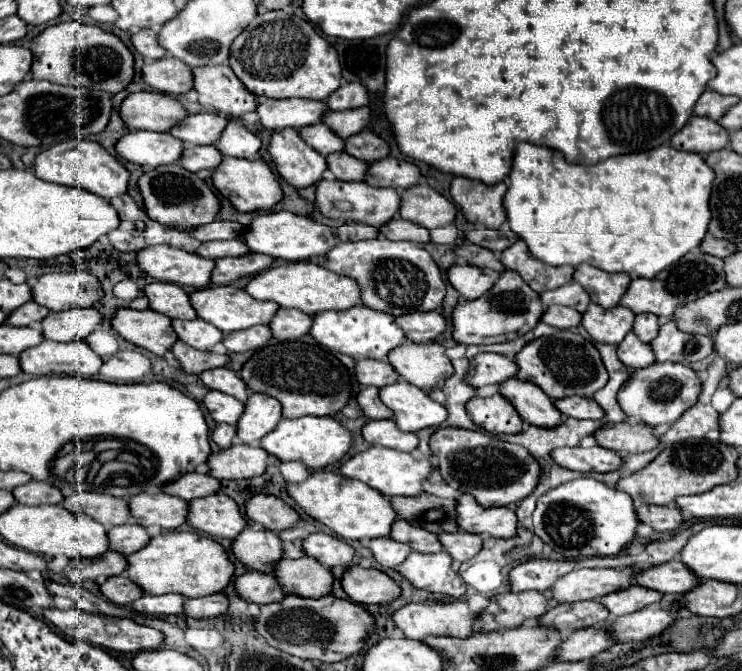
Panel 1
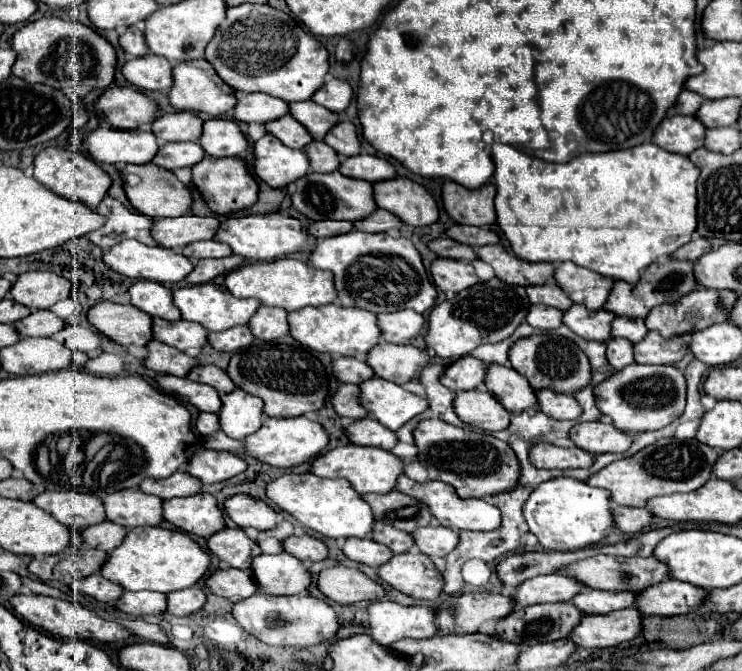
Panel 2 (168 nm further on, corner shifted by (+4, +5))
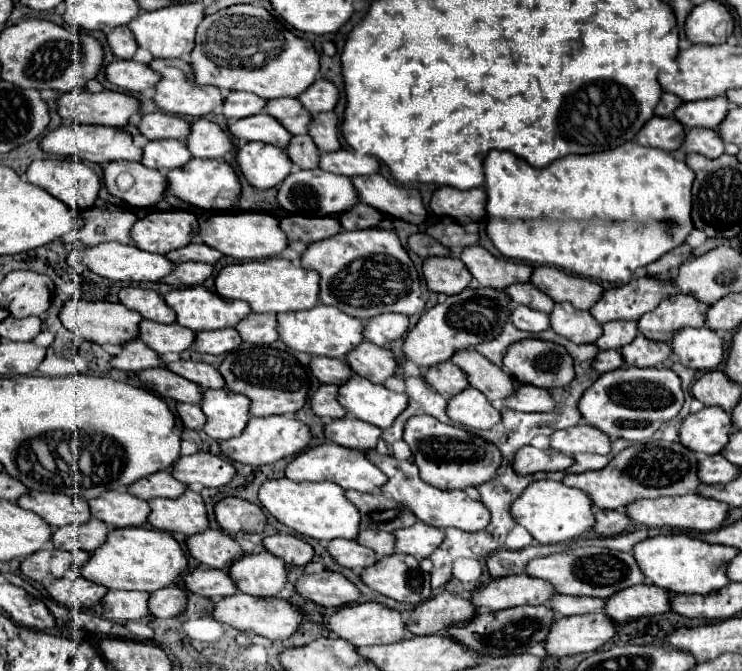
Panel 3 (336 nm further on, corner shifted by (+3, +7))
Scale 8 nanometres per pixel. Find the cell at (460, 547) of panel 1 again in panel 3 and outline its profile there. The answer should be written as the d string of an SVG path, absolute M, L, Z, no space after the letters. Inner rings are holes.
M414 523L412 527L396 529L394 533L396 553L406 553L406 555L424 559L442 543L442 537L444 533L440 529L434 529L422 523Z

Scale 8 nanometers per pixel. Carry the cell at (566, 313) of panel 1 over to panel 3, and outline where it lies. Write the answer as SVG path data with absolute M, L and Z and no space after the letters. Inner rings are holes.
M518 305L512 313L510 313L510 323L520 329L520 331L530 331L530 333L540 333L544 329L548 329L548 321L546 321L546 313L542 311L534 311L530 307Z

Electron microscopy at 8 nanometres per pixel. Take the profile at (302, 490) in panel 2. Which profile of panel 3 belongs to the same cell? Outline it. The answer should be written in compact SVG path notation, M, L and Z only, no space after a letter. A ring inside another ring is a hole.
M286 477L282 479L270 479L266 481L260 491L258 491L258 501L268 513L278 519L282 525L292 529L298 535L320 539L320 541L330 541L330 539L354 539L358 535L358 509L350 505L344 497L344 489L324 481L324 483L294 483Z

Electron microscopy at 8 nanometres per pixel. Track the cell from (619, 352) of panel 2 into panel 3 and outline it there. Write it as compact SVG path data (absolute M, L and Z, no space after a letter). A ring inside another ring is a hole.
M600 351L592 361L592 369L596 369L598 373L608 373L622 365L624 365L624 361L622 361L620 351Z

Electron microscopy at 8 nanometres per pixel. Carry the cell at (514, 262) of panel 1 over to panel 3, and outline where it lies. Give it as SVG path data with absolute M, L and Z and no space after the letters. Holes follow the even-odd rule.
M480 245L466 247L460 259L464 261L472 277L480 281L482 287L492 287L492 289L504 289L512 283L526 283L532 273L530 265L508 259L496 259Z

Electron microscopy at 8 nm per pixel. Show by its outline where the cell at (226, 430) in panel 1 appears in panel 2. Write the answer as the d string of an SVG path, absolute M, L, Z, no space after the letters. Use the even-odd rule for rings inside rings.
M201 413L197 419L197 431L207 437L219 431L219 417L215 413Z

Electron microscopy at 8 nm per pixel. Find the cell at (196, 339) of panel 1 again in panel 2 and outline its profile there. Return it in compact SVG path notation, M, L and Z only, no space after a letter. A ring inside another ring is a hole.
M153 319L153 337L177 347L179 351L187 351L189 347L201 347L207 341L205 327L193 321L167 321L167 319Z

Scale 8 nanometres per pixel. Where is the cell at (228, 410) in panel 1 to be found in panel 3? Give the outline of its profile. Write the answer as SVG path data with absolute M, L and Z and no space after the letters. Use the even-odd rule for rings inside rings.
M150 367L138 373L140 383L144 383L148 389L162 397L170 397L174 401L182 403L200 403L202 393L200 387L192 381L186 381L184 377L178 377L176 373L170 373L166 367Z

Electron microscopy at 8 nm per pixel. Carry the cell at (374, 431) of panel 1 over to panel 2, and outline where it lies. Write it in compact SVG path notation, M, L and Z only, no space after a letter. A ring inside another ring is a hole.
M373 417L359 419L345 427L345 435L355 445L371 445L381 449L393 449L397 445L397 433L389 431L385 425L377 423Z

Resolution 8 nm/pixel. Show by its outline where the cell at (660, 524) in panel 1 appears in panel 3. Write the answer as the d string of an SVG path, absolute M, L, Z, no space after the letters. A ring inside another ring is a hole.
M598 509L594 513L596 525L594 531L602 537L610 537L616 533L622 533L630 527L630 519L622 513L622 511L606 511L606 509Z

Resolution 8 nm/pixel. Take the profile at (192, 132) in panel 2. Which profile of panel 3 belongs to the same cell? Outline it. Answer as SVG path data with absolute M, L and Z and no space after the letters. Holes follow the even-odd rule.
M162 111L142 115L138 123L138 131L146 139L176 139L176 141L186 141L186 133L190 133L190 125L182 117L166 115Z

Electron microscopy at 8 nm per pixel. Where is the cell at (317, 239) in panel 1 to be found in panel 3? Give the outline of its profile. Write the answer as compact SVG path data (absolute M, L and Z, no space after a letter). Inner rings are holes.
M230 211L208 215L206 221L202 221L200 225L200 239L212 249L242 261L274 257L286 247L286 237L282 237L282 229L278 229L278 219L268 213L256 211Z

